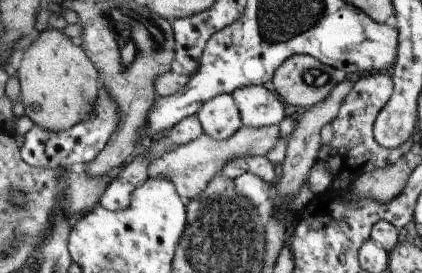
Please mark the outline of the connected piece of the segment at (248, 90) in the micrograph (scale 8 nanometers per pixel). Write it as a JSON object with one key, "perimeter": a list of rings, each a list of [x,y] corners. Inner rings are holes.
{"perimeter":[[[263,85],[243,86],[232,94],[237,102],[244,125],[260,127],[278,125],[286,117],[280,98]]]}

